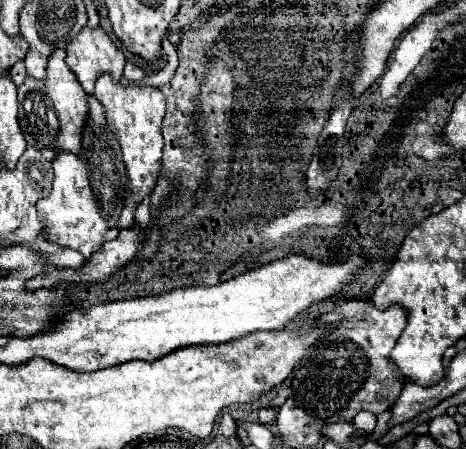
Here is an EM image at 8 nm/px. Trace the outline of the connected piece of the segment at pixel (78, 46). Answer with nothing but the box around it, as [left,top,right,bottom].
[65,28,125,94]

